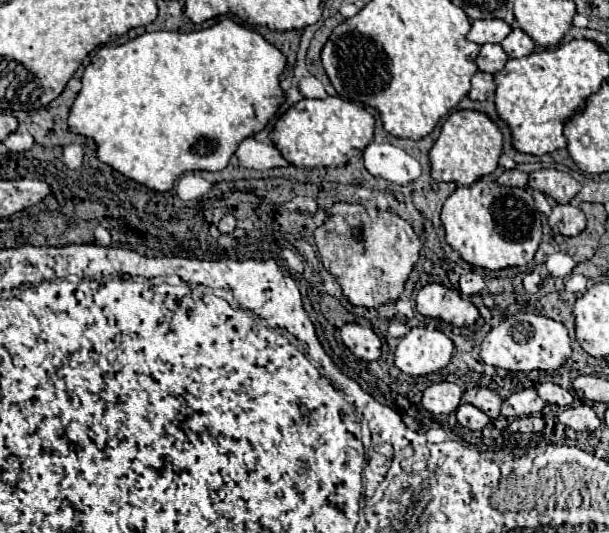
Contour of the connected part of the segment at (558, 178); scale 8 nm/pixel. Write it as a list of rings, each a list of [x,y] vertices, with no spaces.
[[[535,170],[529,174],[529,186],[551,196],[559,204],[571,202],[579,194],[579,188],[583,188],[579,180],[561,170]]]

